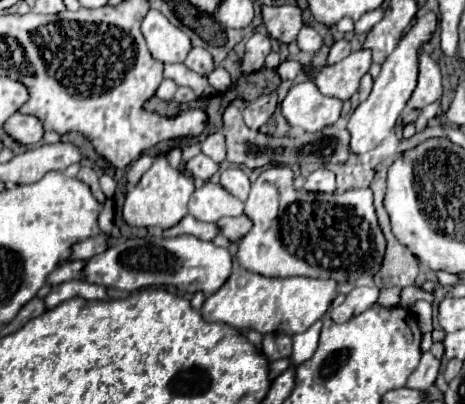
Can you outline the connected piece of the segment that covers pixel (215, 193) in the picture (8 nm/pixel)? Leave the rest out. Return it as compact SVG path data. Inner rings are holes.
M206 182L202 188L194 190L188 202L188 212L202 222L218 222L224 216L244 214L244 202L236 200L220 184Z

